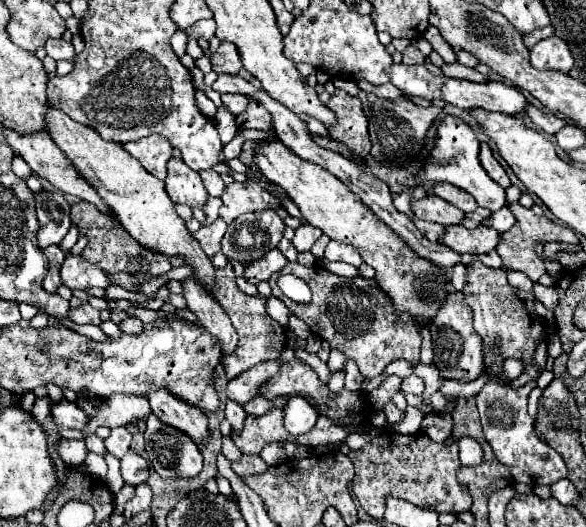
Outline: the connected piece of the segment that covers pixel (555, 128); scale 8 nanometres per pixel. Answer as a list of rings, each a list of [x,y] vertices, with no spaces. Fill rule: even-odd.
[[[529,106],[529,108],[527,108],[527,114],[529,114],[531,120],[533,120],[539,128],[543,128],[547,134],[557,134],[563,126],[569,124],[567,120],[561,120],[561,118],[557,118],[555,114],[543,114],[543,112],[537,110],[535,106]]]

